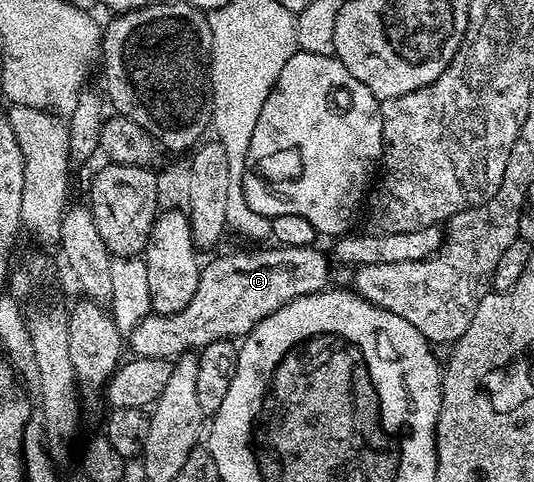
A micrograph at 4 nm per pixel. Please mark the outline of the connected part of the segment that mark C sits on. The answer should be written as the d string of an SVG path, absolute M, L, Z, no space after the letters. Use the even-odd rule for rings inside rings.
M260 246L257 252L236 252L233 256L216 256L200 269L198 290L194 290L194 298L186 310L173 316L149 314L139 320L131 332L127 333L126 344L132 347L131 355L141 360L175 361L189 350L199 350L219 340L243 338L258 326L267 316L272 316L283 304L289 304L303 296L325 291L328 284L329 257L319 252L316 246Z

